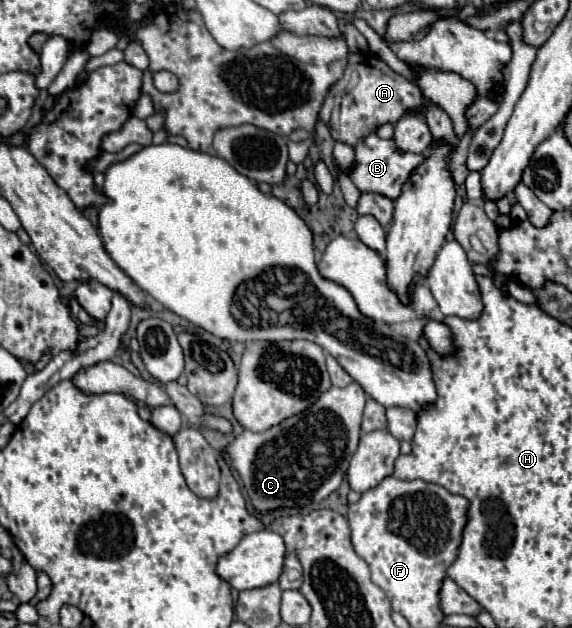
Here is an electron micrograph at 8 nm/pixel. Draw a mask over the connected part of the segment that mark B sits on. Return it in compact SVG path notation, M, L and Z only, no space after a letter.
M377 134L367 136L365 140L359 140L359 144L355 146L355 156L357 156L357 164L355 170L351 170L351 180L353 184L363 192L375 192L381 196L387 196L391 200L397 200L401 194L403 184L407 182L407 178L411 176L411 172L423 164L423 160L427 158L425 154L411 154L411 152L403 152L395 146L393 140L383 140Z

